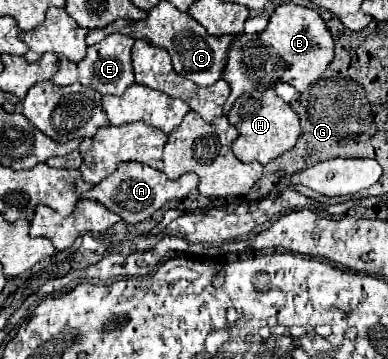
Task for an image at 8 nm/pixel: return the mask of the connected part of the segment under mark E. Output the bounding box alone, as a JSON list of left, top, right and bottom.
[50,33,134,95]

